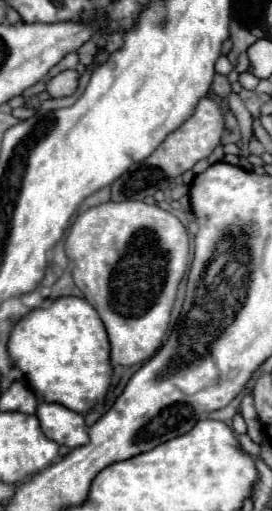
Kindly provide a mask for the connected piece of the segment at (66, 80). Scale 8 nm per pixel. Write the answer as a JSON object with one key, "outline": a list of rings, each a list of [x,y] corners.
{"outline":[[[65,70],[47,84],[47,92],[51,98],[65,98],[73,96],[77,92],[77,86],[79,86],[79,74],[75,70]]]}

